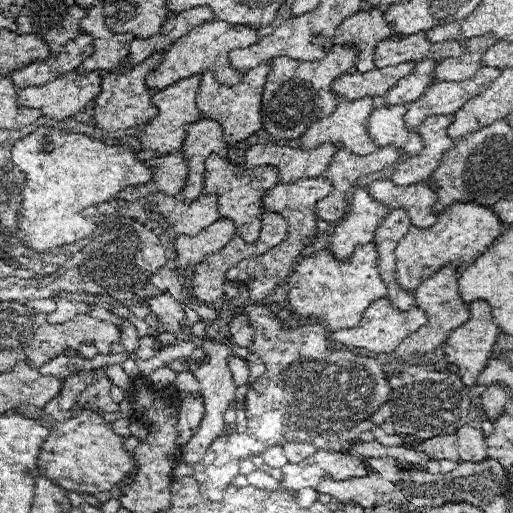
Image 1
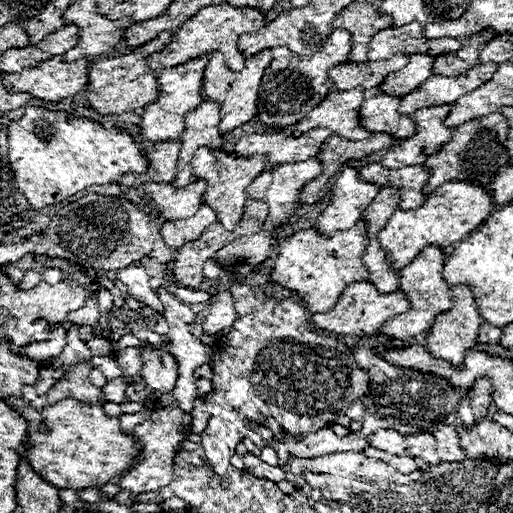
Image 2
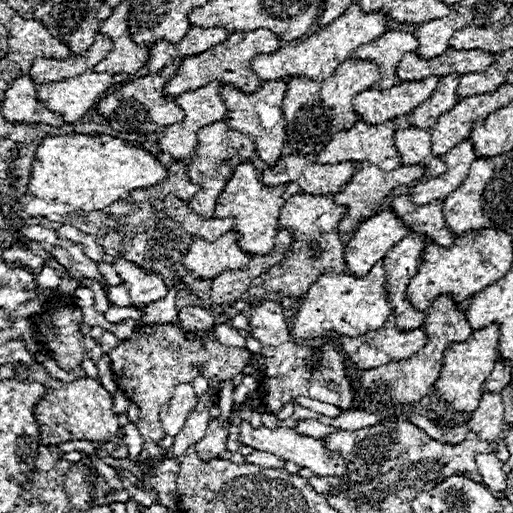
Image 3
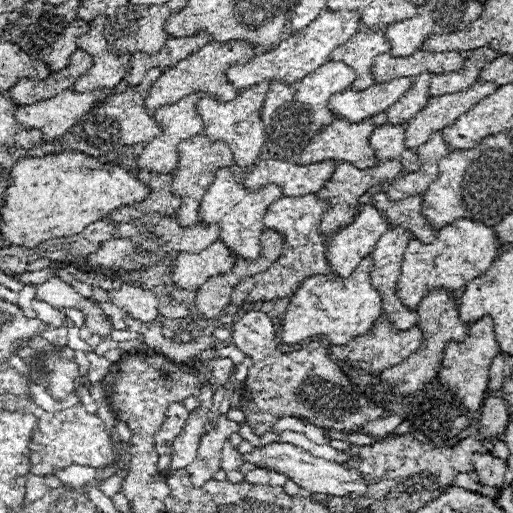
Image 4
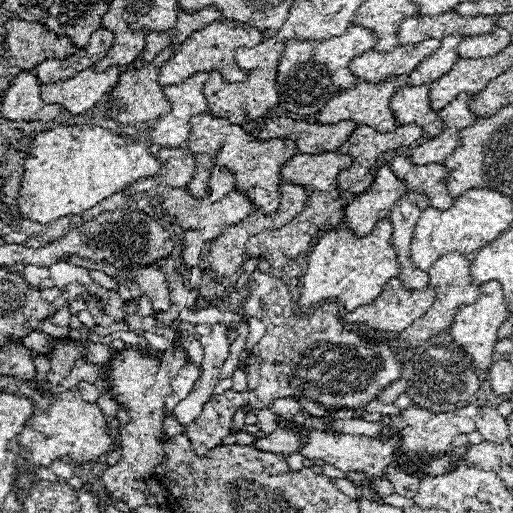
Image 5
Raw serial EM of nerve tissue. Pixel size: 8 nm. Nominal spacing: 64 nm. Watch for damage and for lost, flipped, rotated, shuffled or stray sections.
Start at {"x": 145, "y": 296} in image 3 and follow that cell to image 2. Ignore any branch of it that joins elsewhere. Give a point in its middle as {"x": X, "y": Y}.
{"x": 133, "y": 277}

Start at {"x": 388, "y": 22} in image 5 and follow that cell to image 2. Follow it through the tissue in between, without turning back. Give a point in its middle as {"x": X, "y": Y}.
{"x": 362, "y": 20}

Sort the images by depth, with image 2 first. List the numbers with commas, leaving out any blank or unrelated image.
2, 1, 5, 4, 3

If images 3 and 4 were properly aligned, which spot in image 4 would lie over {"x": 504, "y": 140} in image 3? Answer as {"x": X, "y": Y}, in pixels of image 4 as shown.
{"x": 473, "y": 136}

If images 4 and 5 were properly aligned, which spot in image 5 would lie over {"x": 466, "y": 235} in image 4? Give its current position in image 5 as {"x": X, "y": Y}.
{"x": 478, "y": 208}

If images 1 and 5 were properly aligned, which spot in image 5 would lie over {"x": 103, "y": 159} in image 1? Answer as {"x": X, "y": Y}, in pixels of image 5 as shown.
{"x": 122, "y": 147}

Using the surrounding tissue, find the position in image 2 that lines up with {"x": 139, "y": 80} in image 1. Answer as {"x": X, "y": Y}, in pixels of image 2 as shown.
{"x": 134, "y": 68}

